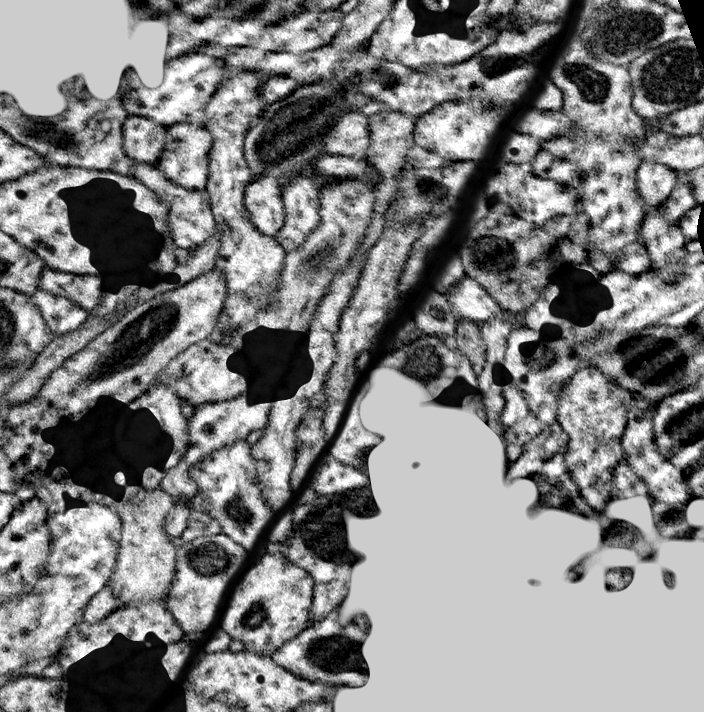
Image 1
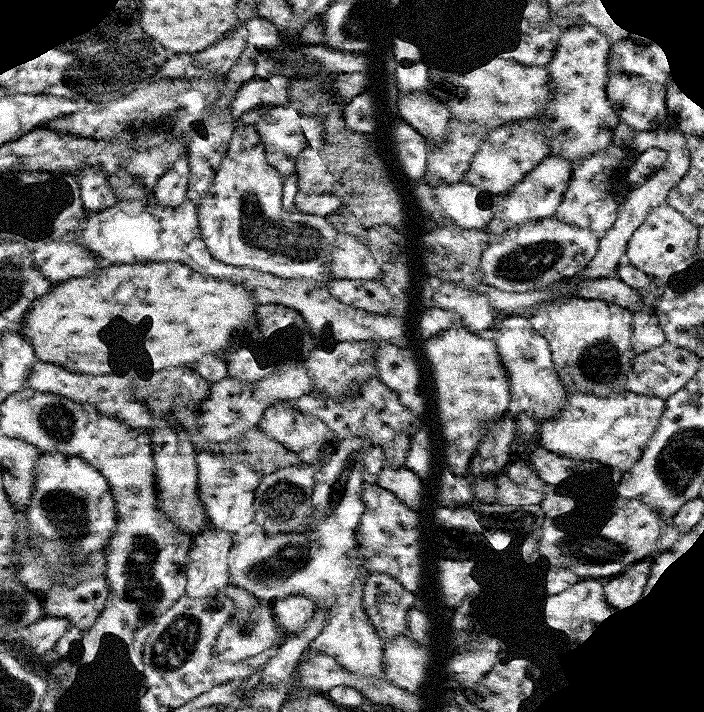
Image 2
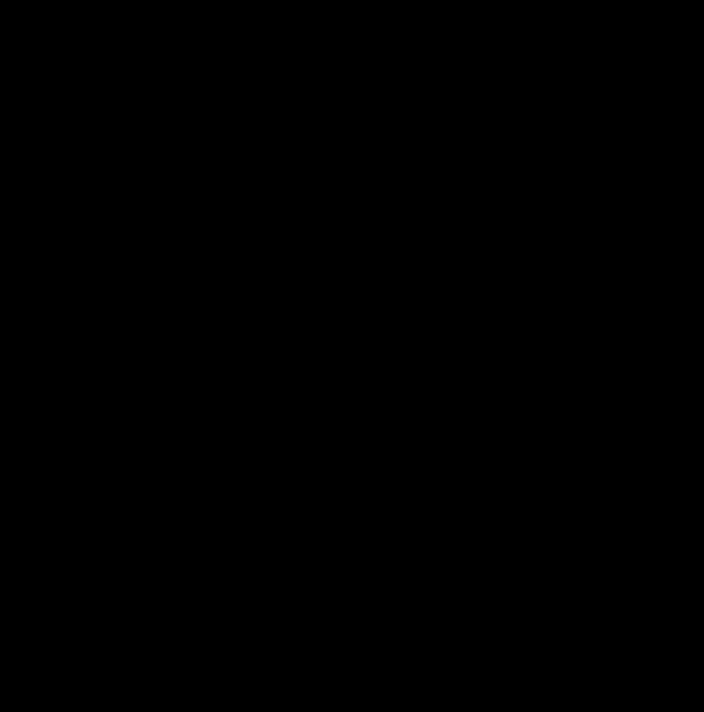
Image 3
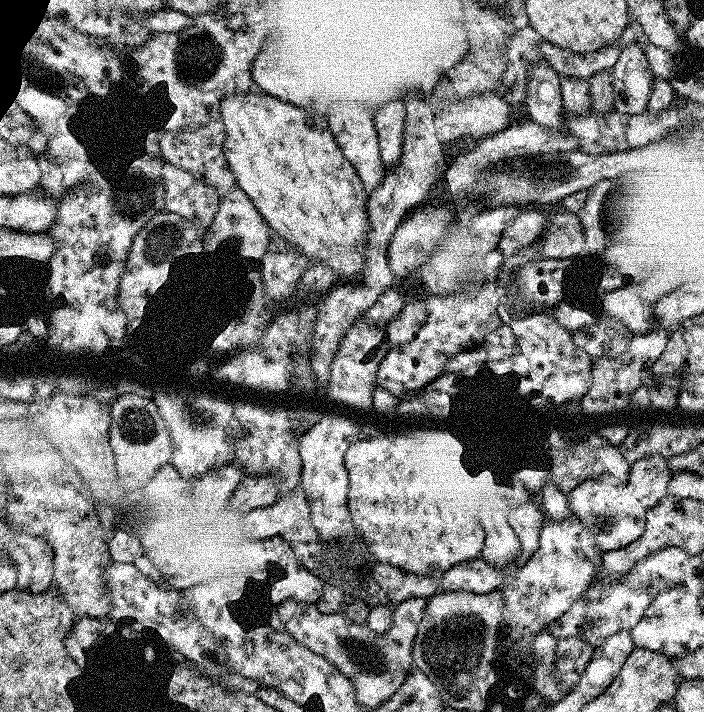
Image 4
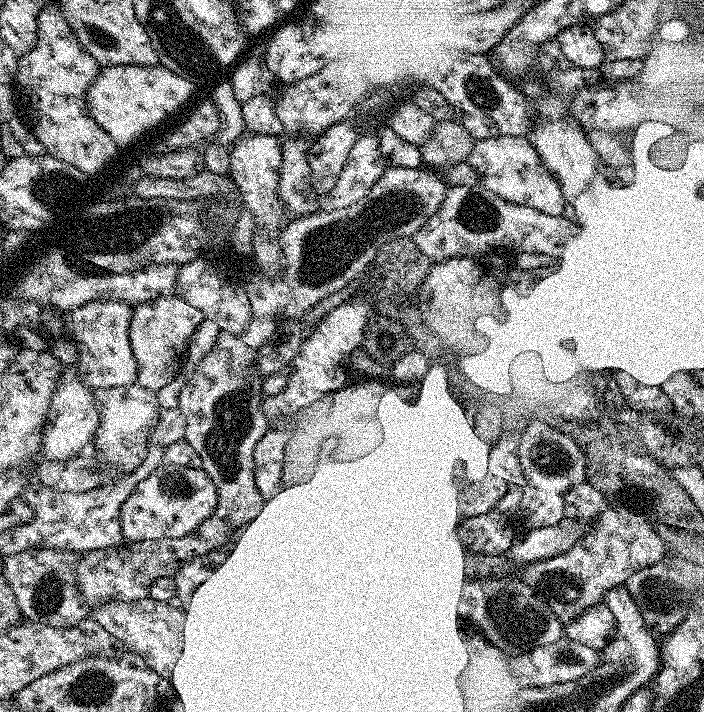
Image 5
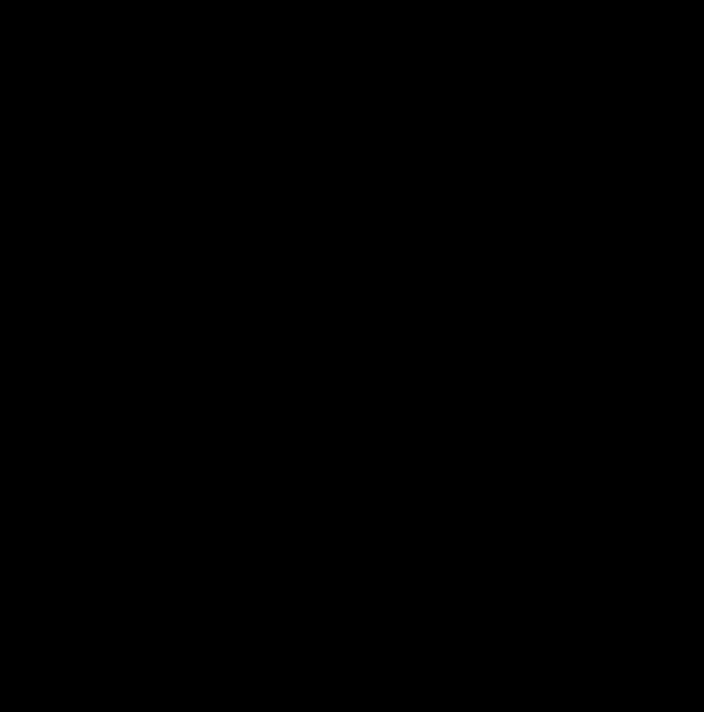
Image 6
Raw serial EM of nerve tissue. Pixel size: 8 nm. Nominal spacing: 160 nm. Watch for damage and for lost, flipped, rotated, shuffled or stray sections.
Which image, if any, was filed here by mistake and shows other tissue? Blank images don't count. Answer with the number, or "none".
none

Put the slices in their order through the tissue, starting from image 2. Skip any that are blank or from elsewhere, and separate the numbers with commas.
2, 4, 1, 5

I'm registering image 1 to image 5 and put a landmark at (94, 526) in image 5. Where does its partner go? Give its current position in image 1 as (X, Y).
(160, 624)

